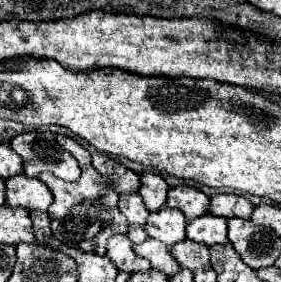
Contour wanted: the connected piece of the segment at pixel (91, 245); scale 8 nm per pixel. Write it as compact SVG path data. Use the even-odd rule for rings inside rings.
M57 135L57 143L79 161L81 177L79 177L79 181L69 183L69 181L57 179L55 175L39 175L39 179L51 189L51 193L55 197L49 207L53 237L69 247L105 255L107 239L111 235L127 231L127 221L117 209L119 195L107 183L103 183L103 177L99 177L99 173L91 165L91 153L83 145L79 145L75 139L65 137L65 135Z

